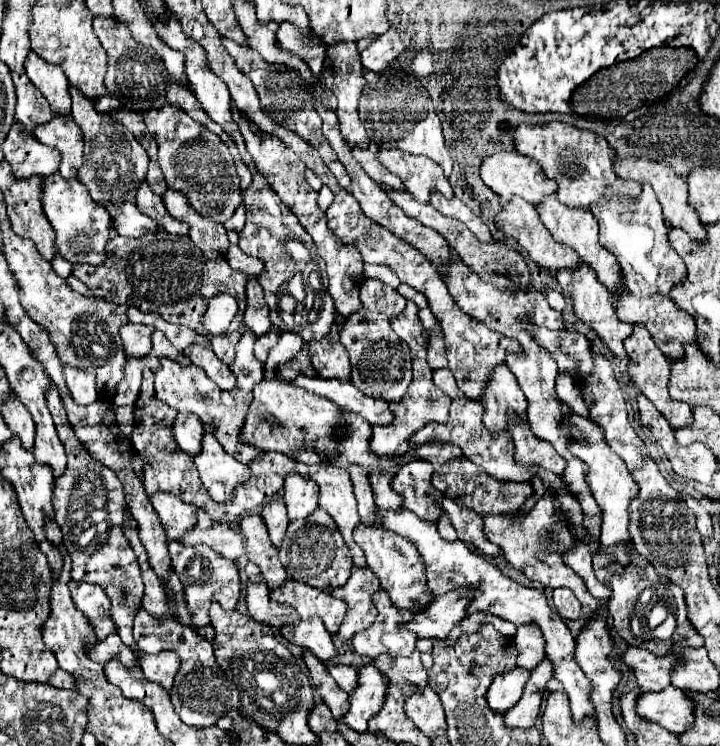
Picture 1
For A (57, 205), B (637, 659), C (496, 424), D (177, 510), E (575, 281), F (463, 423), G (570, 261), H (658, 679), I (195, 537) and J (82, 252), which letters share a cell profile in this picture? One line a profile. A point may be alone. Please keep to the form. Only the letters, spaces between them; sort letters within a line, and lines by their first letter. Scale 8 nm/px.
A J
B H
C
D
E
F
G
I

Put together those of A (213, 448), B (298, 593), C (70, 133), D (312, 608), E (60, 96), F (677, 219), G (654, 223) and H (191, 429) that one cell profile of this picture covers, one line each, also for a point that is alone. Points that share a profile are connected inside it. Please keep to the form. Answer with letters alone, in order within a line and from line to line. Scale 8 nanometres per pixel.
A
B D
C
E
F
G
H

